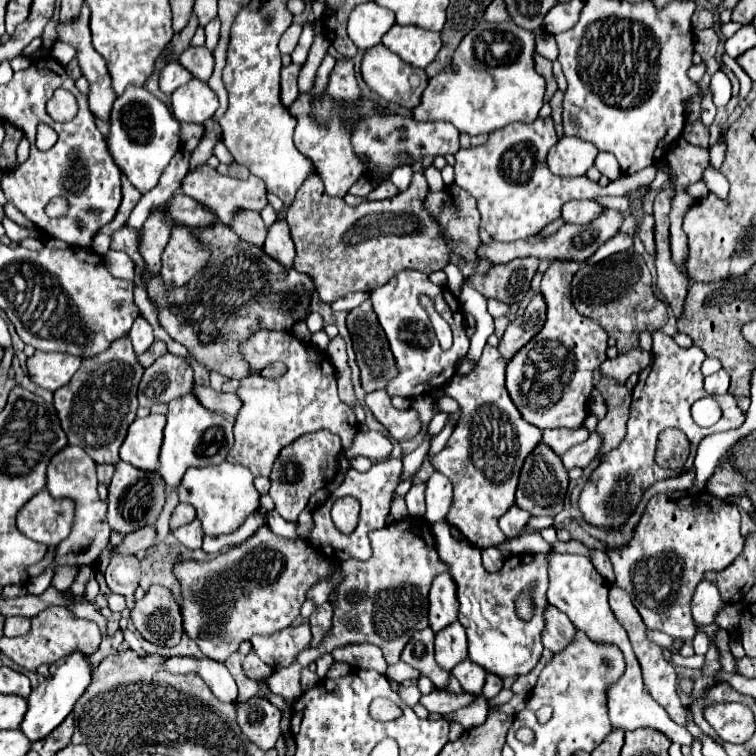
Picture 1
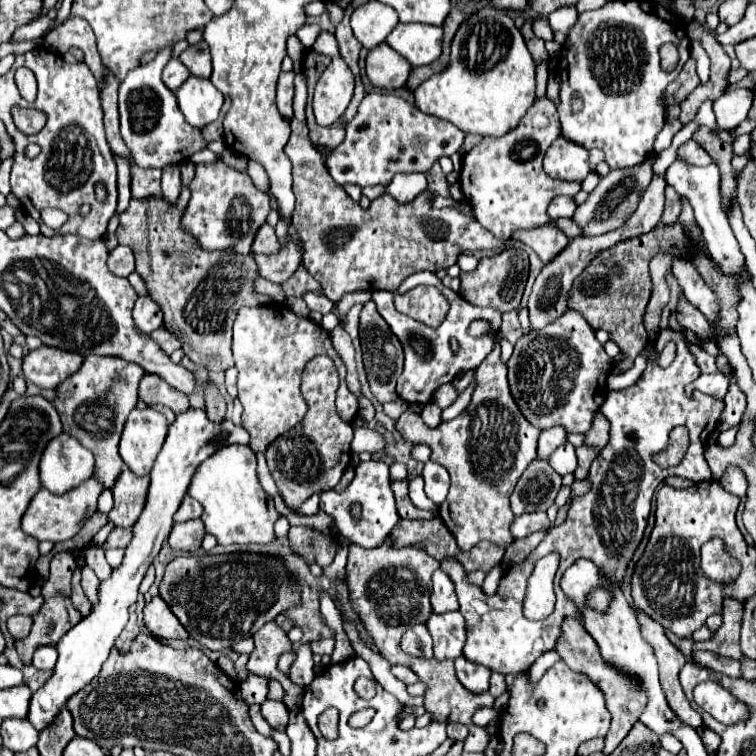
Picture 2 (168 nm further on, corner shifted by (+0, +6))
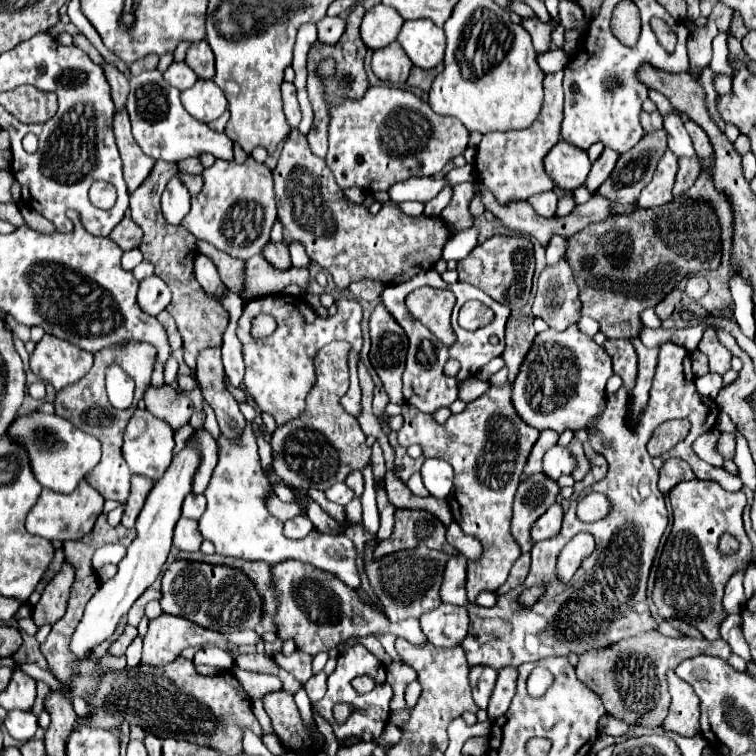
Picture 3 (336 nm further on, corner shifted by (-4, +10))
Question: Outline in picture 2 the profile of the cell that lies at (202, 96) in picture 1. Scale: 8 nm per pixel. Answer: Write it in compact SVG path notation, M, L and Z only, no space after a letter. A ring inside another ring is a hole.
M189 76L185 84L175 92L175 96L183 116L191 126L203 128L205 124L219 118L223 94L211 84L211 80Z

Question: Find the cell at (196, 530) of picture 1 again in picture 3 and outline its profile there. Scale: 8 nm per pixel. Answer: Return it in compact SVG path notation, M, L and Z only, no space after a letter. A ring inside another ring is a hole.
M179 518L175 526L175 534L173 534L173 546L183 552L195 552L199 550L201 542L203 538L197 528L197 522L189 518Z

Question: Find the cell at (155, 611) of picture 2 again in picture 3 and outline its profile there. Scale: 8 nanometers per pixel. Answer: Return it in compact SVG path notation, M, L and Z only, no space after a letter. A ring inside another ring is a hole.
M161 614L157 620L149 622L149 632L143 638L143 654L141 654L141 664L149 664L149 666L163 666L173 662L173 658L177 658L181 654L183 648L187 646L205 646L205 644L219 644L219 642L231 642L231 644L255 644L259 640L259 636L253 630L235 630L229 634L223 632L215 632L203 626L197 626L191 620L179 618L179 616L171 616L171 614Z

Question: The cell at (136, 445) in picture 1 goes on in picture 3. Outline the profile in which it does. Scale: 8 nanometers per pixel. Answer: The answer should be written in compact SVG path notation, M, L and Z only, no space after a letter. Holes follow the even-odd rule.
M135 410L133 418L129 420L129 426L125 430L125 444L123 444L123 458L127 462L127 466L131 468L133 474L139 476L147 476L151 480L157 480L165 474L165 470L169 468L171 462L171 452L173 452L173 430L159 418L155 418L153 414L149 414L147 410Z

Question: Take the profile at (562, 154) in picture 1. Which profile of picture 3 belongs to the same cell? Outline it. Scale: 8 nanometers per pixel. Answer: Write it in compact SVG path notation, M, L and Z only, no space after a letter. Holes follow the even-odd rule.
M559 140L543 160L545 172L553 184L565 192L573 192L583 186L591 170L591 162L585 150L577 150L567 142Z

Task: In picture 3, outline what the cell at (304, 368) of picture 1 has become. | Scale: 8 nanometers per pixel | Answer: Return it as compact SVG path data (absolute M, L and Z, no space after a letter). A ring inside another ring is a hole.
M269 294L263 298L255 298L249 300L243 308L243 314L237 322L237 336L243 342L243 356L247 364L245 390L249 396L253 396L261 412L269 412L275 416L277 424L285 424L303 412L305 398L315 382L313 358L329 340L347 340L353 346L349 356L351 386L347 394L341 398L341 406L347 414L355 418L361 414L361 388L357 380L357 362L363 346L363 338L361 338L363 308L357 300L337 300L335 304L337 304L337 314L331 318L321 318L307 304L303 296L289 296L289 294ZM259 312L273 316L277 320L277 330L263 340L253 340L249 328L251 328L251 320Z

